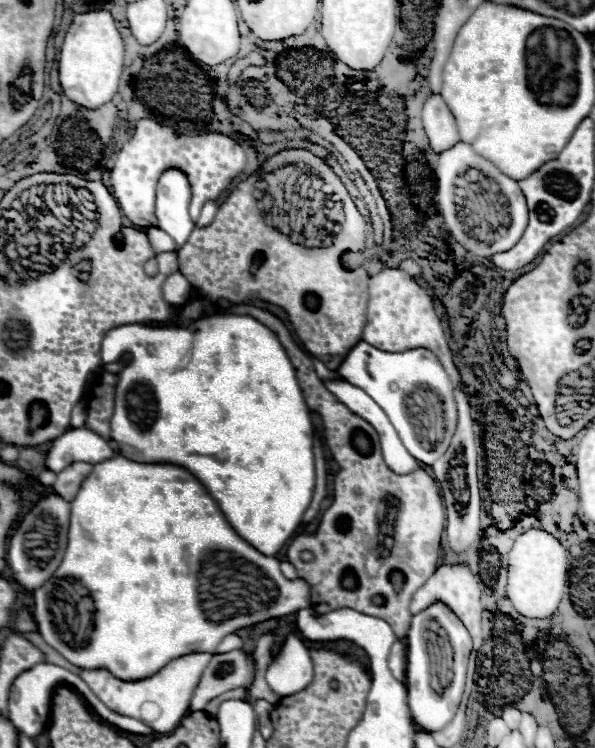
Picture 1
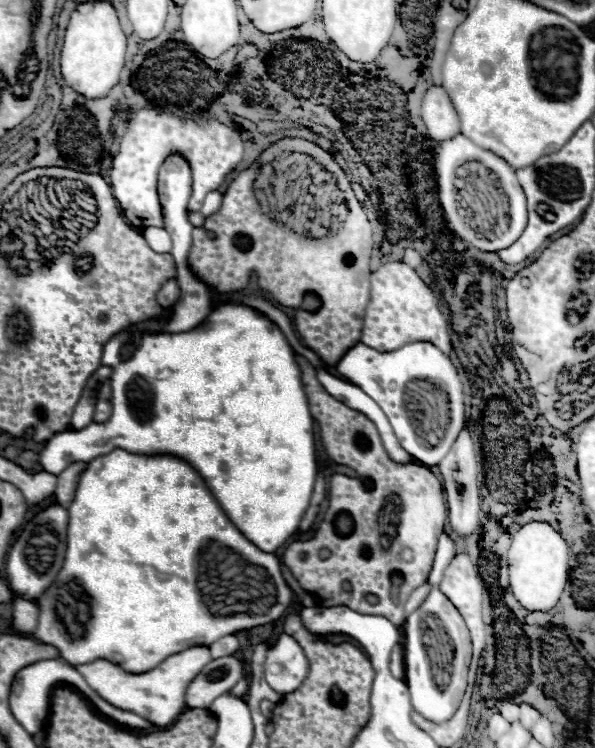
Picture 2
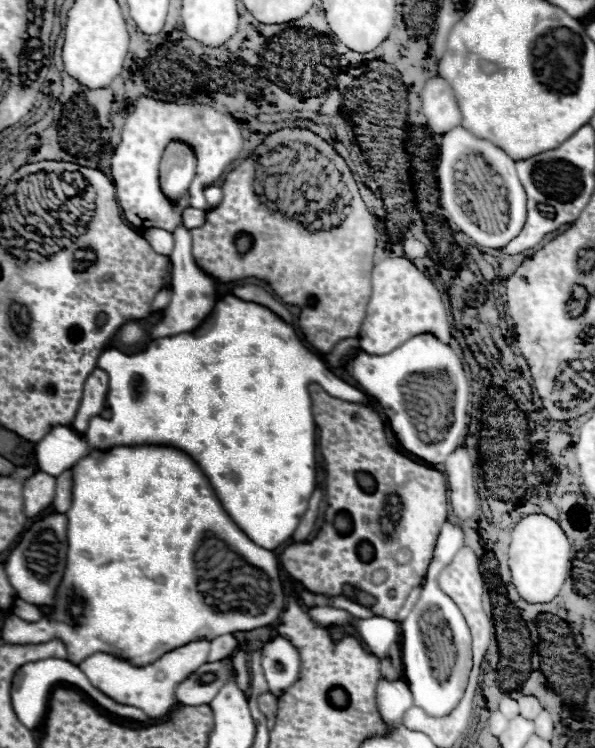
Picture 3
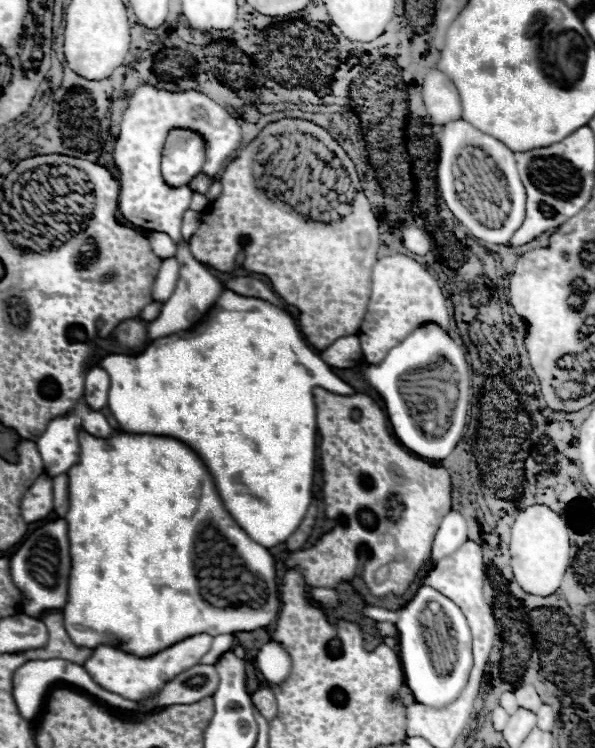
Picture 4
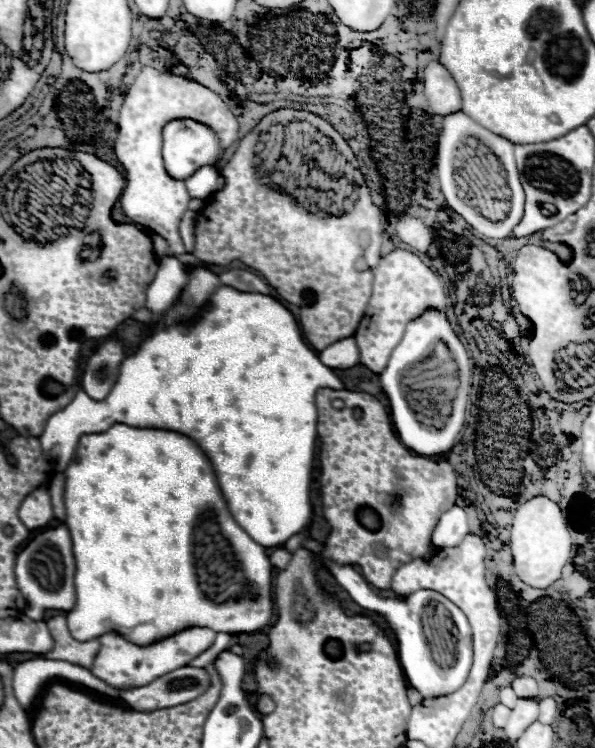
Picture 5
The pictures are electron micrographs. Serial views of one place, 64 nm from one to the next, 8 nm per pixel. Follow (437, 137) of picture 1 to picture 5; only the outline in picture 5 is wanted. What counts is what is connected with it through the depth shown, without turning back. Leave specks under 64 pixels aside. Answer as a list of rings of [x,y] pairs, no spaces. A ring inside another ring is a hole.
[[[432,60],[424,68],[424,96],[430,102],[432,114],[450,114],[462,110],[462,96],[452,74],[438,62]]]

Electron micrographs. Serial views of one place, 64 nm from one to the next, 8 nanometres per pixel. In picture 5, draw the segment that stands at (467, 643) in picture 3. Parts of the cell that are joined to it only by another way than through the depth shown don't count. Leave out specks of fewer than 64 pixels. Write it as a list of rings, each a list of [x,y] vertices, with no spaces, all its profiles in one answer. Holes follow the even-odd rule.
[[[452,506],[448,512],[444,512],[436,524],[436,530],[432,534],[432,542],[436,548],[450,548],[464,540],[468,534],[468,516],[460,506]],[[326,560],[326,568],[358,606],[388,618],[388,628],[396,638],[396,648],[408,686],[416,688],[424,698],[438,698],[456,692],[466,682],[472,666],[472,630],[464,612],[460,612],[456,604],[434,590],[418,590],[406,598],[384,598],[376,594],[364,576],[352,566],[340,566]]]

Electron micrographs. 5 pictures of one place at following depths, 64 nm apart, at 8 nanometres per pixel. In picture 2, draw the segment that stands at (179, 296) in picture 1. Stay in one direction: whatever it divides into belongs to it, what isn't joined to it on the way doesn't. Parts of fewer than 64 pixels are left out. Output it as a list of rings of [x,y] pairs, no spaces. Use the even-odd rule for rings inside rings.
[[[172,278],[172,280],[168,280],[168,282],[162,286],[162,290],[160,290],[158,296],[156,296],[156,302],[158,302],[162,308],[170,308],[170,306],[174,304],[176,296],[178,296],[178,284],[176,284],[176,280]]]

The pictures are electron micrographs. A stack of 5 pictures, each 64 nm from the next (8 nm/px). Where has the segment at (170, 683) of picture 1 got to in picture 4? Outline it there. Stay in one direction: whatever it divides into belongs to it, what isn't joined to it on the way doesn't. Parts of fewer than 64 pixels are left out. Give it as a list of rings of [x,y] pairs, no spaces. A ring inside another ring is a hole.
[[[194,634],[194,636],[188,636],[188,638],[168,646],[166,650],[160,650],[152,656],[146,656],[146,658],[128,654],[120,646],[100,644],[100,648],[96,648],[96,652],[88,658],[84,668],[94,678],[94,682],[104,686],[106,690],[116,692],[128,700],[140,700],[152,692],[156,692],[164,682],[168,682],[170,678],[174,678],[182,670],[196,666],[200,662],[200,658],[210,650],[212,640],[214,638],[210,634]]]

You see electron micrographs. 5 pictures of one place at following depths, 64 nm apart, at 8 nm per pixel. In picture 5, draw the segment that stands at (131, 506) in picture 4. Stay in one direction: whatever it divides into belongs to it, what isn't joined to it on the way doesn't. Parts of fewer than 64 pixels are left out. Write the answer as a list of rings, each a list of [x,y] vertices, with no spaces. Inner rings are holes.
[[[114,424],[100,434],[84,434],[76,446],[76,456],[68,464],[64,474],[64,504],[66,504],[66,528],[72,536],[72,550],[76,558],[76,608],[66,614],[68,632],[78,642],[100,638],[104,632],[118,632],[136,644],[150,644],[156,638],[170,636],[188,626],[208,626],[214,632],[256,632],[264,628],[274,612],[272,602],[272,564],[266,548],[256,544],[232,518],[228,504],[220,492],[214,468],[208,456],[192,444],[184,434],[168,430],[134,428],[126,424]]]

